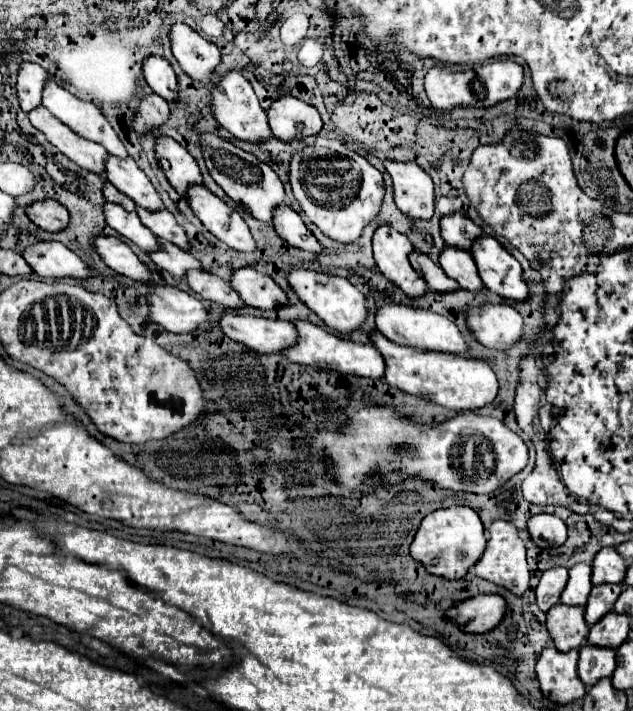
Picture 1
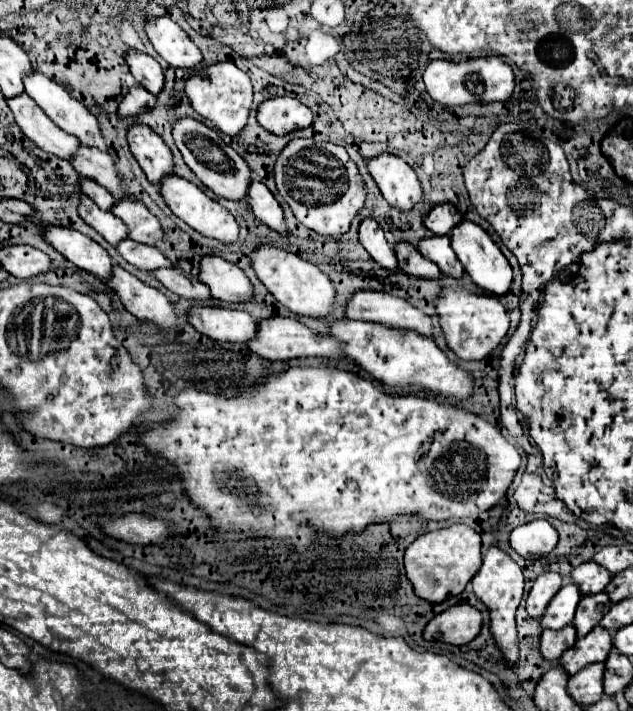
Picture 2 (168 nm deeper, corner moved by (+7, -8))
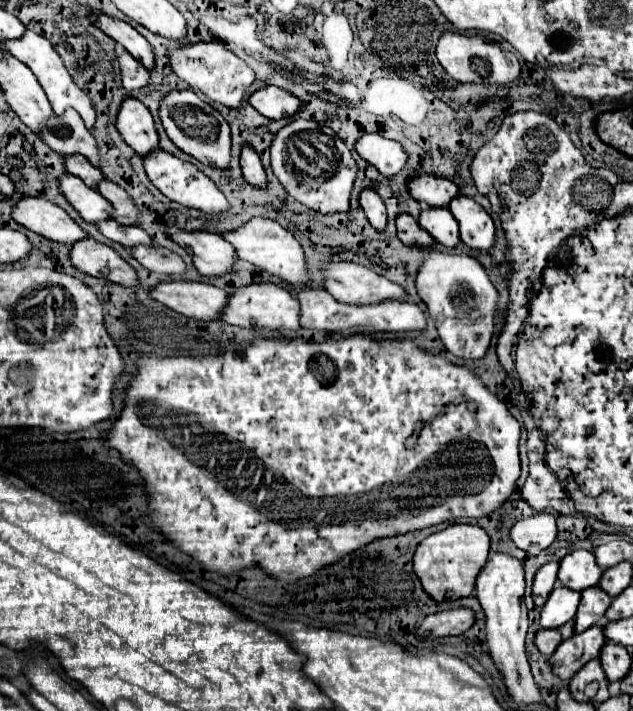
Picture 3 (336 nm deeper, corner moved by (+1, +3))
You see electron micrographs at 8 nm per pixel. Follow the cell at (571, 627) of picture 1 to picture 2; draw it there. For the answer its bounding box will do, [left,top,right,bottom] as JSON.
[539,625,575,661]

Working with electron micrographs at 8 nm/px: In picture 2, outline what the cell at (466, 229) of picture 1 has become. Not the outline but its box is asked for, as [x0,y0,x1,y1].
[425,203,463,235]

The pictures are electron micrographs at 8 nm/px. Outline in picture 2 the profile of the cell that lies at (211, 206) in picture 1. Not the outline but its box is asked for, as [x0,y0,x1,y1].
[159,173,239,243]

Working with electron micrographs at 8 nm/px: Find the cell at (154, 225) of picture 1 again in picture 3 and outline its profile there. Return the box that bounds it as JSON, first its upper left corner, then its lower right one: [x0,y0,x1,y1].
[99,180,139,226]

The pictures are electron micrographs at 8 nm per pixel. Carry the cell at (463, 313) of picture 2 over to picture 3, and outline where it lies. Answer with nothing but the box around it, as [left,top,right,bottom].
[417,252,497,358]

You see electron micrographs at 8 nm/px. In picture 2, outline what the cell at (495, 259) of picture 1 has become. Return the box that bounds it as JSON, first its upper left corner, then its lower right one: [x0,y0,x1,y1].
[451,221,513,295]

